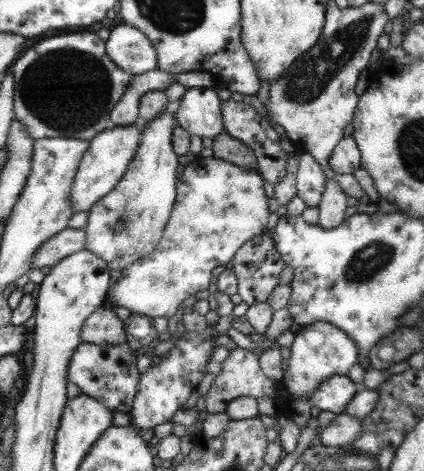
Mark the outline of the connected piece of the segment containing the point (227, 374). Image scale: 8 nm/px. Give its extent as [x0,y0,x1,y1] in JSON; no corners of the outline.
[205,348,276,415]

